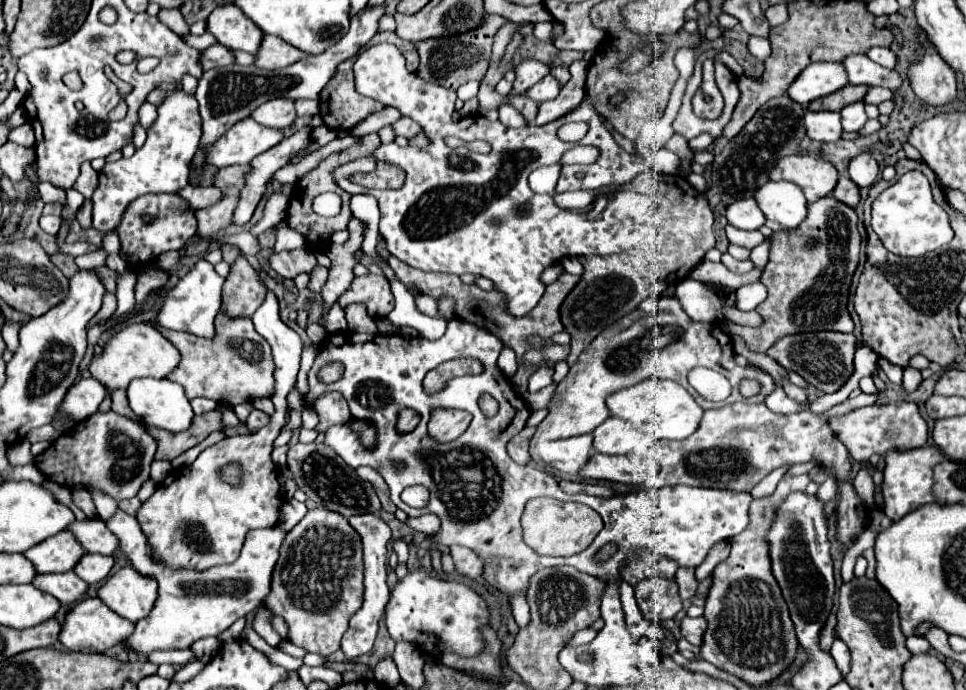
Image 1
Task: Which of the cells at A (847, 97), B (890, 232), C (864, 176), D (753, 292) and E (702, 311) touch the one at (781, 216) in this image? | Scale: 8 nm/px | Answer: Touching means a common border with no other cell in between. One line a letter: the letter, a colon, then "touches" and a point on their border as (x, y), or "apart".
A: apart
B: apart
C: apart
D: apart
E: touches (798, 225)

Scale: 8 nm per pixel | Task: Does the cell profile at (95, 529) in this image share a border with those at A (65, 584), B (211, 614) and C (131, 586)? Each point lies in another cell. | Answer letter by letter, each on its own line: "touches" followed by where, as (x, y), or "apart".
A: apart
B: touches (112, 533)
C: apart

